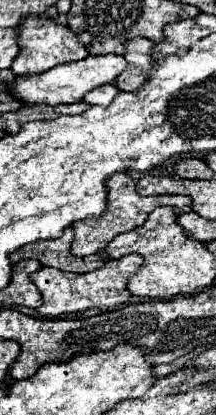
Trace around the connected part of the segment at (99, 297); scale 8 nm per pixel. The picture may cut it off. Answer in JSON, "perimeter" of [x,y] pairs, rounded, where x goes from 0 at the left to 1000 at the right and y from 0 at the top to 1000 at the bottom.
{"perimeter":[[[593,612],[583,622],[556,622],[556,627],[500,627],[463,651],[407,655],[407,660],[343,660],[269,646],[185,646],[139,665],[167,694],[185,699],[194,728],[204,728],[176,742],[176,752],[194,761],[278,761],[278,757],[370,752],[407,742],[463,742],[463,747],[546,742],[556,733],[593,728],[602,704],[583,699],[583,684],[602,665],[657,646],[657,636],[667,636],[667,622],[648,612]]]}

